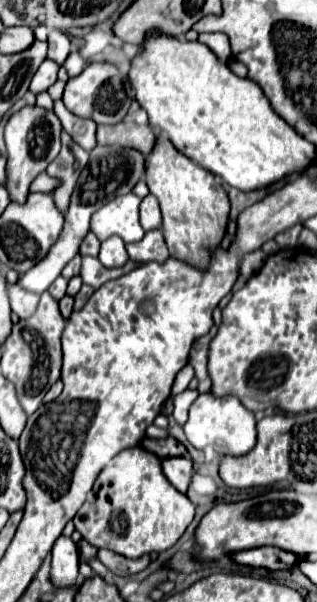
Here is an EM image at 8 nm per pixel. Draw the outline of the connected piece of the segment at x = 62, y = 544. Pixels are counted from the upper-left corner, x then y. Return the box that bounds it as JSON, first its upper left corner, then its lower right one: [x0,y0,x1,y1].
[52,536,80,586]

